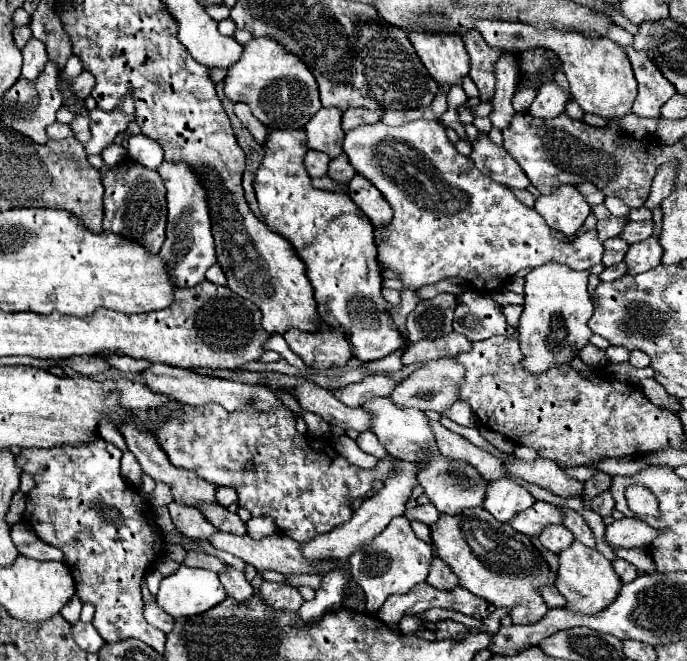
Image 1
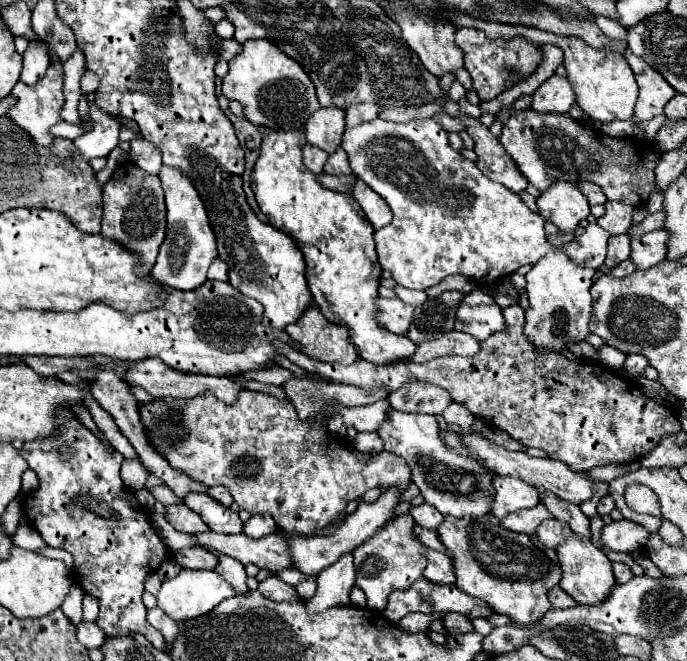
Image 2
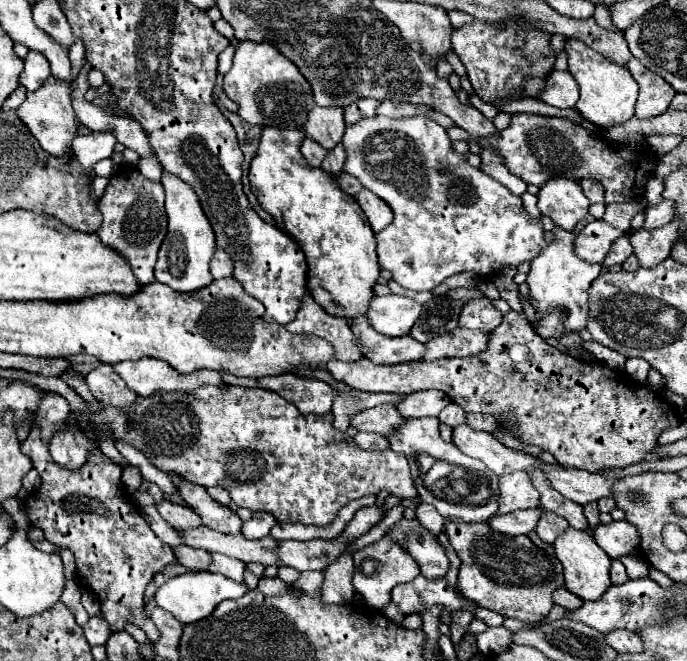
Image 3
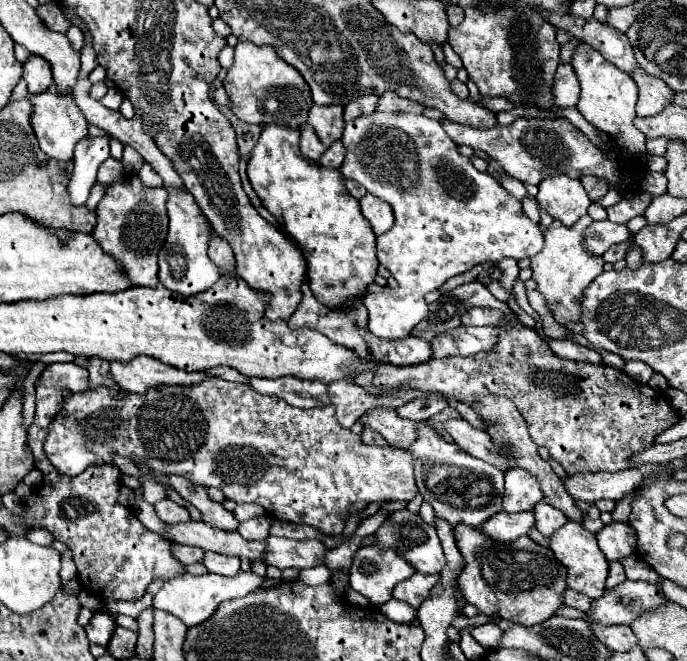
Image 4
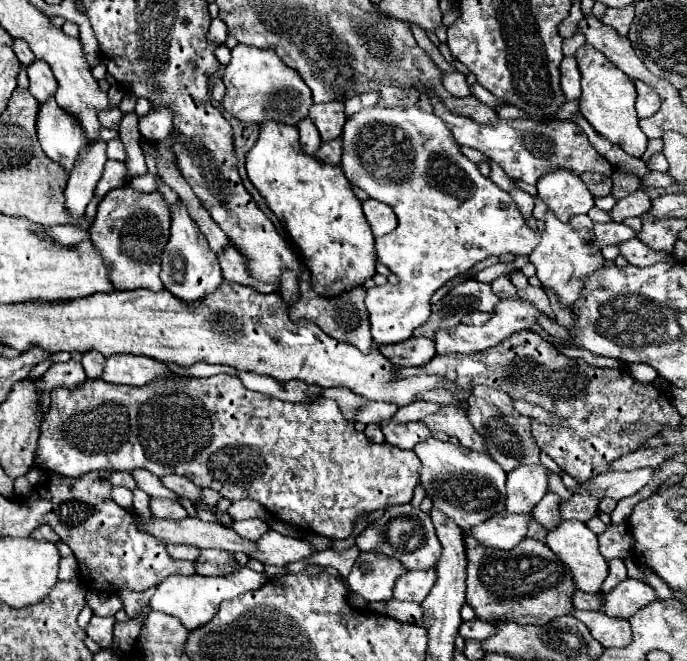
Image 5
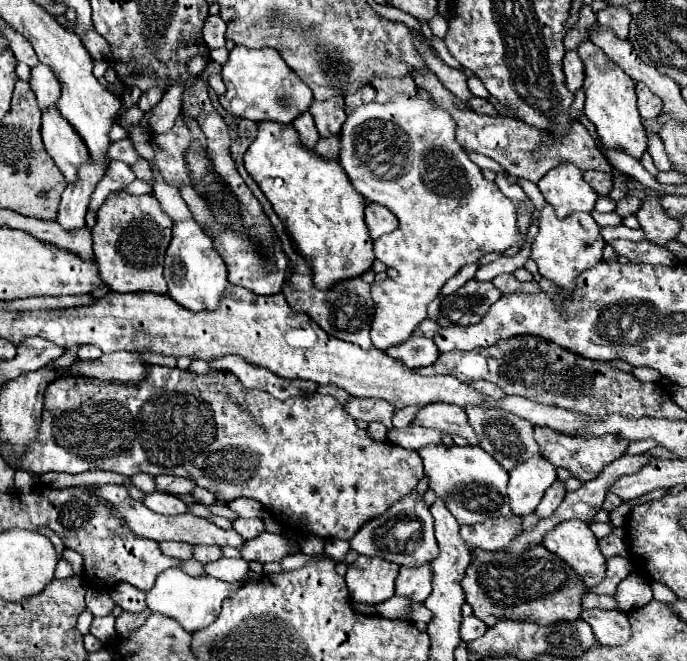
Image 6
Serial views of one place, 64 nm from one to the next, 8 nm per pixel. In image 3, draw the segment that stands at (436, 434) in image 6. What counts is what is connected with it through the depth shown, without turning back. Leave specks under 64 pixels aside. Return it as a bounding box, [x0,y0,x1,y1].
[352,404,404,436]

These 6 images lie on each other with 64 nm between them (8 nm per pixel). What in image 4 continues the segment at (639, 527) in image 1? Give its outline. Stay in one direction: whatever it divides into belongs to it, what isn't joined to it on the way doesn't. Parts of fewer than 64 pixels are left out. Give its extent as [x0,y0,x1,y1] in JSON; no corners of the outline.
[596,522,636,560]

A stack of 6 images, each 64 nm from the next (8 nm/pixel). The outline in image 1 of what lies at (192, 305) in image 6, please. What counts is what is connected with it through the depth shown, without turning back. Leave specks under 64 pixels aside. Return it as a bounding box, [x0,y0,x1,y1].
[158,162,216,288]

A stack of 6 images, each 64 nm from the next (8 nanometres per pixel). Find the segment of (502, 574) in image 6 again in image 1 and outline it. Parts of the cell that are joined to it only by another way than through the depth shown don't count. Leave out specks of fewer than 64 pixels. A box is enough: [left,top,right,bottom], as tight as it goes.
[430,508,556,624]

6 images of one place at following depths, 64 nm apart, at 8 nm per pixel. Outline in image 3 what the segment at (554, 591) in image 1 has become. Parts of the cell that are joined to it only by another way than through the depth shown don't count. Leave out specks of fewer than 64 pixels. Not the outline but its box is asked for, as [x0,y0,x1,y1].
[554,588,584,610]

